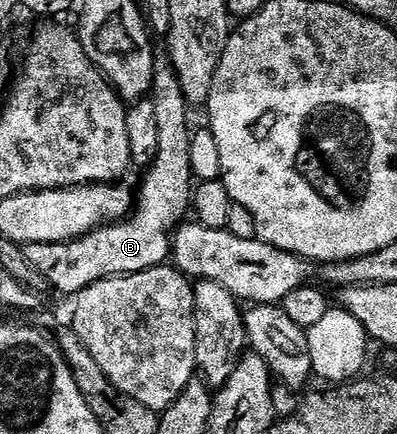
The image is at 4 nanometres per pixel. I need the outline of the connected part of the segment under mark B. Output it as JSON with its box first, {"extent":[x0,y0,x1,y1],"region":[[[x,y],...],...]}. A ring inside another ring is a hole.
{"extent":[23,52,194,295],"region":[[[167,52],[156,53],[156,66],[152,72],[152,91],[150,94],[154,108],[158,115],[158,155],[154,163],[143,170],[140,181],[140,193],[135,194],[134,208],[123,221],[114,221],[110,225],[101,225],[99,229],[91,229],[86,235],[76,237],[72,241],[62,243],[34,243],[23,246],[26,263],[46,279],[46,283],[53,290],[60,293],[75,295],[99,281],[108,277],[129,277],[131,273],[141,273],[147,269],[158,269],[169,260],[172,251],[172,238],[180,228],[184,217],[189,216],[192,209],[192,195],[194,192],[194,178],[190,167],[190,139],[193,130],[188,129],[188,112],[190,106],[182,95],[182,85],[178,83],[178,75],[174,71],[172,61]]]}

